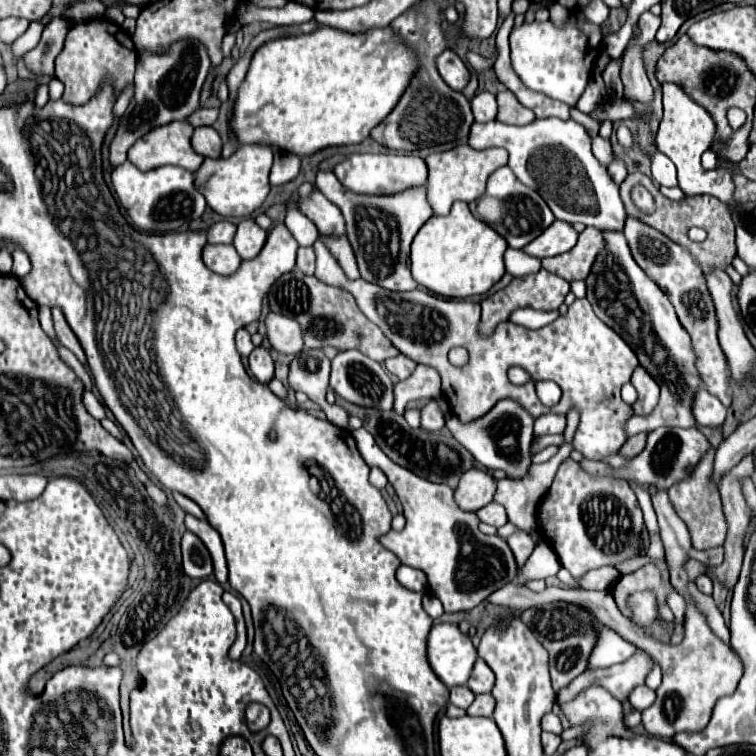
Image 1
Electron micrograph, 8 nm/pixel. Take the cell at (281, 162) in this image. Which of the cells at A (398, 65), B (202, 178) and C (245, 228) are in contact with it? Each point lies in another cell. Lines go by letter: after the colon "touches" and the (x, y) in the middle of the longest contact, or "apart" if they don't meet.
A: touches (288, 152)
B: touches (270, 168)
C: apart

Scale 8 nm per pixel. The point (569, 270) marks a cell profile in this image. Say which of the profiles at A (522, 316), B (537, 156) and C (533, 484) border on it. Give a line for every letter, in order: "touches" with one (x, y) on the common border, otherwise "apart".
A: apart
B: touches (594, 226)
C: apart

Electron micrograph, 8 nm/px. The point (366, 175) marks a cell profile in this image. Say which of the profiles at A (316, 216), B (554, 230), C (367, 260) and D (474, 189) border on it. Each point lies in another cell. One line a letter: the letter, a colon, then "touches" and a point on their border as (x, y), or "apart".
A: apart
B: apart
C: touches (372, 193)
D: touches (427, 172)

